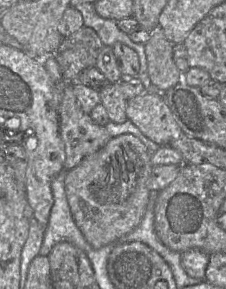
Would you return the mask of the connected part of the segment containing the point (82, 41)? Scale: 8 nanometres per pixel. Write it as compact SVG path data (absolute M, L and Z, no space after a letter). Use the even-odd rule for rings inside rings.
M83 26L71 35L62 37L54 56L63 78L72 83L83 70L94 66L102 45L100 37L90 27Z

